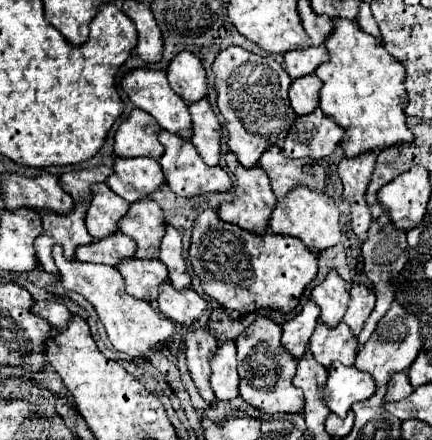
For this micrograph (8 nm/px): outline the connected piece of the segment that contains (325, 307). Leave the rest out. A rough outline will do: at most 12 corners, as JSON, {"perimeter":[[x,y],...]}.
{"perimeter":[[336,270],[312,288],[320,318],[334,326],[348,306],[346,282]]}

